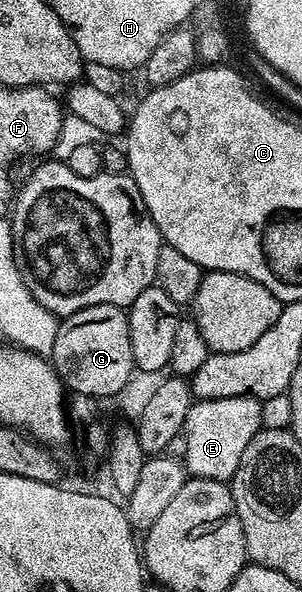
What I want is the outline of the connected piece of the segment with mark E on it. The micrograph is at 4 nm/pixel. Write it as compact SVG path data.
M232 396L207 402L195 401L184 427L184 465L187 471L196 478L215 478L218 482L226 482L233 478L240 456L244 456L244 448L248 448L252 436L256 436L261 429L262 403L257 398Z

